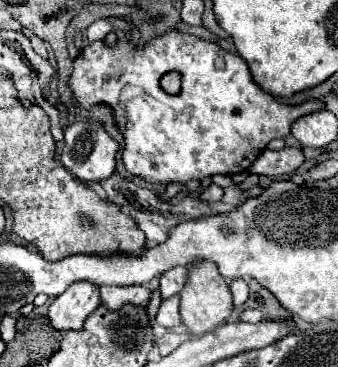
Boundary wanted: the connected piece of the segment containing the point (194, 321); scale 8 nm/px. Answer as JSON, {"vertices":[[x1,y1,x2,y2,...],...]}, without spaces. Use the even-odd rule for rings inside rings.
{"vertices":[[208,261,196,263,190,269,190,279,188,279,186,287,180,291,180,315,182,315,182,323,188,327,188,331,194,337,200,337,200,335,216,329,220,323,224,323,230,317,232,309,234,309,234,305,232,305,230,287,226,285,224,277,216,271,216,265,208,263]]}

